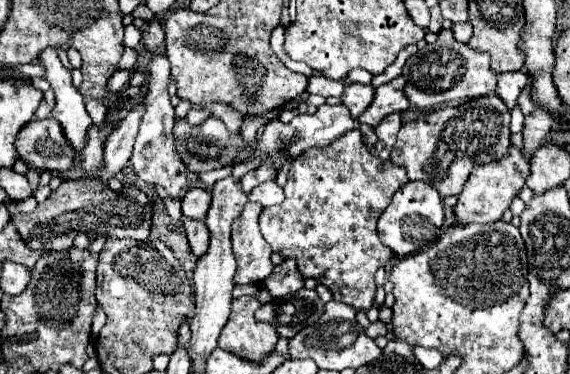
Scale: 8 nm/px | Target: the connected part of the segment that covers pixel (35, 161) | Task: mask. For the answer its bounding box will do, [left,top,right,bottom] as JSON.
[17,119,75,171]

